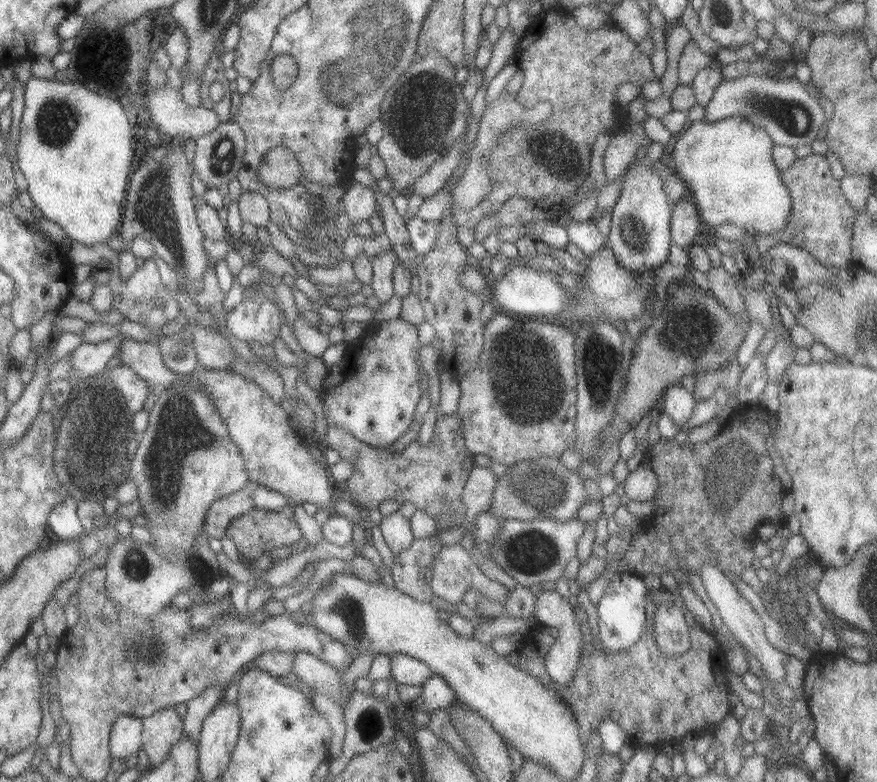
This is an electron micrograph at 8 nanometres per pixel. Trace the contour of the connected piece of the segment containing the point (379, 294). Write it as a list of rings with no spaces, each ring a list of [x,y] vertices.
[[[389,248],[381,252],[380,255],[375,255],[370,260],[372,277],[368,285],[371,286],[373,296],[375,296],[381,304],[391,298],[391,272],[393,272],[393,269],[395,269],[395,266],[398,264],[397,259],[393,249]]]

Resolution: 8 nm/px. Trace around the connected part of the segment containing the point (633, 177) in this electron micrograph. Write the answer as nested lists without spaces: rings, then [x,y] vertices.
[[[648,159],[635,166],[630,163],[629,166],[615,205],[609,208],[610,222],[606,242],[617,265],[633,274],[649,271],[649,268],[659,268],[666,262],[670,242],[670,204],[662,189],[662,180],[650,168]]]

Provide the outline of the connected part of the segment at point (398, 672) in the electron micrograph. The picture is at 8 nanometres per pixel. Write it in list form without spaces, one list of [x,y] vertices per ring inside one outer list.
[[[393,653],[388,655],[388,657],[391,678],[398,685],[421,686],[431,675],[429,668],[412,656]]]

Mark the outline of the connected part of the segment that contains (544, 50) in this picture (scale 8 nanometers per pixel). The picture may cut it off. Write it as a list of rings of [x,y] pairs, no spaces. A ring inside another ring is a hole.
[[[555,12],[543,14],[535,32],[533,26],[524,31],[516,45],[516,54],[523,73],[522,85],[516,93],[516,101],[524,109],[531,108],[541,101],[548,102],[551,105],[551,115],[539,126],[505,131],[497,140],[496,146],[488,150],[486,167],[490,176],[490,189],[484,200],[475,208],[469,210],[456,208],[451,212],[451,220],[457,227],[473,229],[484,216],[511,197],[535,200],[553,195],[569,196],[575,192],[585,182],[590,172],[590,147],[594,144],[594,138],[605,132],[612,137],[625,125],[615,122],[615,106],[618,104],[613,95],[615,89],[627,82],[641,89],[643,84],[654,79],[650,57],[641,55],[636,44],[625,32],[609,24],[595,30],[583,29],[575,25],[571,18],[561,18]]]

